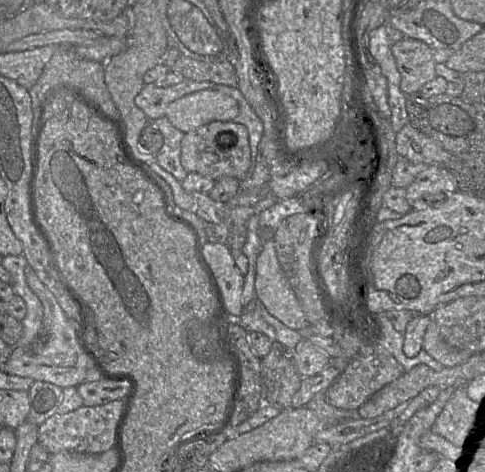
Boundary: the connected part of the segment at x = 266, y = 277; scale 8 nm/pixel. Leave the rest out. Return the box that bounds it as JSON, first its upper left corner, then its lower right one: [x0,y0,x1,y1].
[254,239,309,330]

